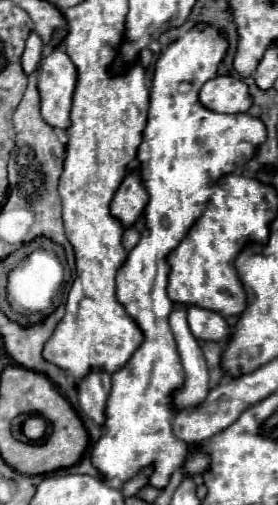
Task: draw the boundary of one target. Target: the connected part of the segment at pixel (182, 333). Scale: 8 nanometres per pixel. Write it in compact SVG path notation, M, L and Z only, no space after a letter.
M176 307L172 311L170 327L174 331L174 339L186 373L186 385L174 395L174 407L182 409L186 405L198 405L198 401L204 401L208 393L208 371L206 371L202 349L186 325L184 307Z

